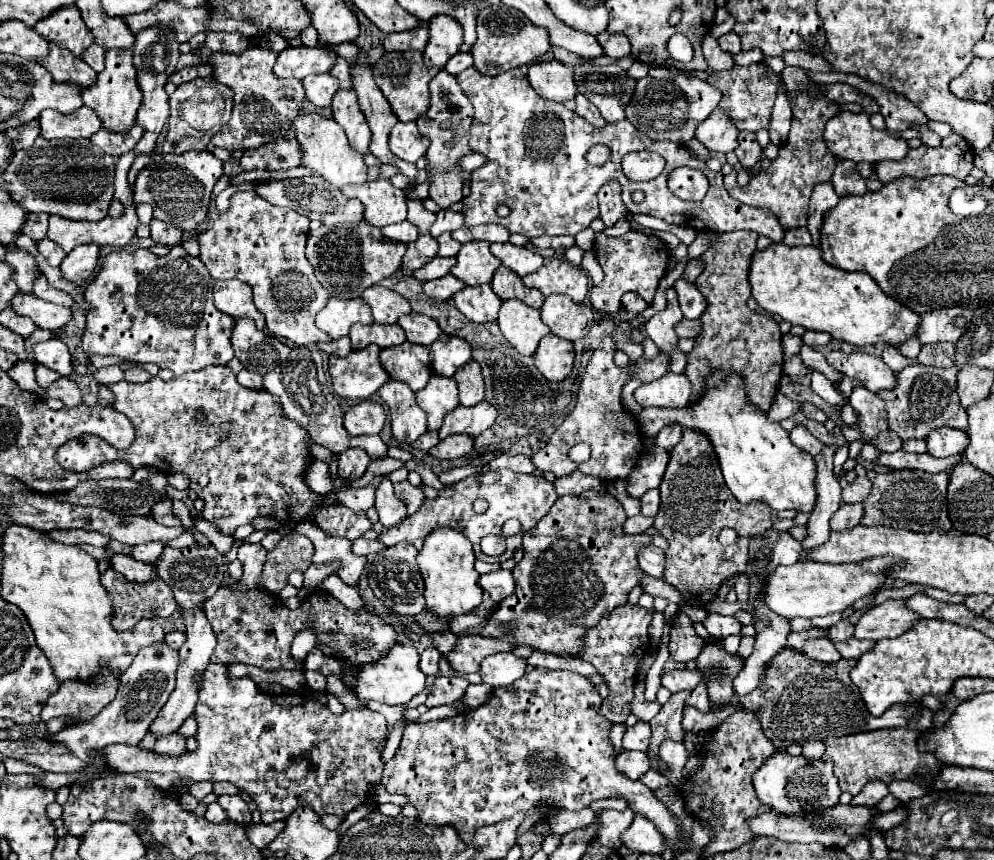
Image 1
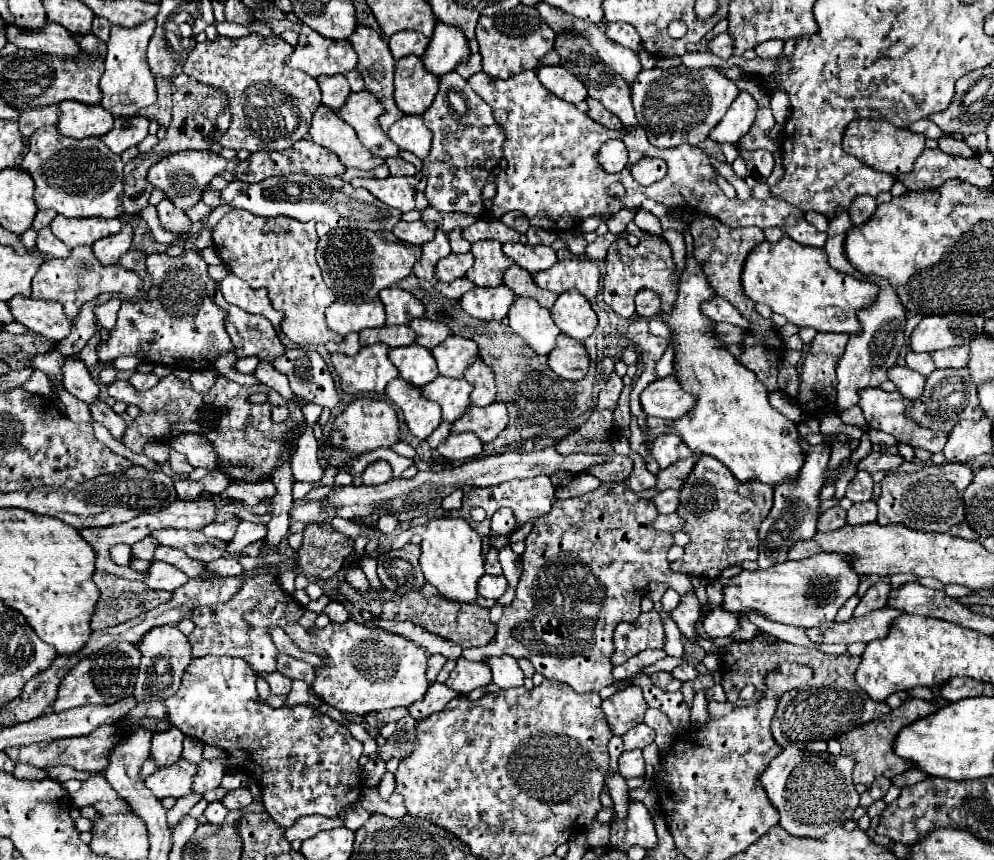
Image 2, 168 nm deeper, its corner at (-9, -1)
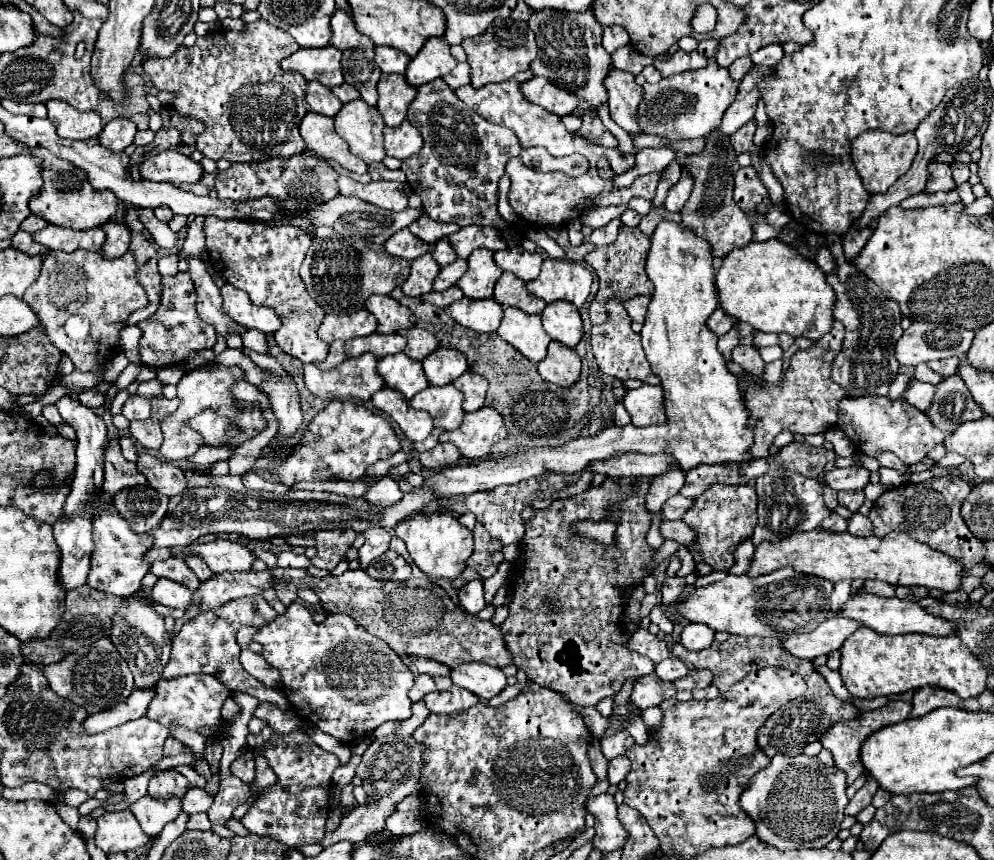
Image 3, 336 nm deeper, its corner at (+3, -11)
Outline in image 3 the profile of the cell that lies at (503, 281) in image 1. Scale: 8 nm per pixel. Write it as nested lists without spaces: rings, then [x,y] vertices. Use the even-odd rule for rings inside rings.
[[[502,273],[494,287],[494,299],[508,307],[518,307],[524,313],[542,313],[546,303],[526,291],[524,281],[512,273]]]

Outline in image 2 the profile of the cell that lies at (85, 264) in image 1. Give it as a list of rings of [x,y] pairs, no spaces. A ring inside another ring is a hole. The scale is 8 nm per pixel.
[[[126,223],[120,233],[96,241],[92,245],[92,249],[94,249],[96,257],[100,257],[100,261],[104,261],[104,265],[116,265],[120,261],[120,257],[130,249],[130,245],[132,245],[132,225]]]

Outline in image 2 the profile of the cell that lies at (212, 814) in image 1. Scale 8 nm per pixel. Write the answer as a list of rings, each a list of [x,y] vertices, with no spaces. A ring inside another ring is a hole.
[[[214,801],[214,803],[208,803],[206,811],[204,811],[204,817],[214,823],[214,825],[220,825],[220,821],[224,821],[224,817],[228,815],[228,809],[224,809],[224,805],[220,801]]]

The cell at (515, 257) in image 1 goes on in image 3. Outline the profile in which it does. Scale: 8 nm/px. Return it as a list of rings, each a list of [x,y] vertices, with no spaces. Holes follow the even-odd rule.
[[[520,245],[494,253],[494,261],[502,271],[510,271],[522,281],[532,281],[540,273],[542,257],[538,253],[528,253]]]

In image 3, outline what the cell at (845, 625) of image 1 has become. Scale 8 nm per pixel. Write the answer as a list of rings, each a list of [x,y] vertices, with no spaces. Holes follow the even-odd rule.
[[[864,581],[862,591],[876,593],[876,595],[886,595],[886,597],[892,597],[894,595],[894,587],[888,585],[888,583],[884,583],[884,581]]]

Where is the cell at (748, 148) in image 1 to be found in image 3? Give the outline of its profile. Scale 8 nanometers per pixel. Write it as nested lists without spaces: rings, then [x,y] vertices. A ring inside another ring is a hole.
[[[740,167],[736,171],[734,199],[742,211],[758,211],[762,215],[768,211],[768,205],[762,205],[768,201],[768,193],[754,167]]]

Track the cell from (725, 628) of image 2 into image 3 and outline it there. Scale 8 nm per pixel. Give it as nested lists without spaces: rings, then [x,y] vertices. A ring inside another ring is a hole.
[[[688,623],[684,627],[684,637],[680,637],[680,641],[684,639],[684,647],[692,649],[692,651],[702,651],[708,649],[714,641],[714,631],[710,627],[698,625],[698,623]]]

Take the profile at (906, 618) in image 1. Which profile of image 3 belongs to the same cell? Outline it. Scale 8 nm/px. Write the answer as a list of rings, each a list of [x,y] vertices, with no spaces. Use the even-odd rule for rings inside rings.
[[[828,617],[820,623],[812,633],[792,635],[782,645],[800,659],[816,659],[818,655],[828,655],[842,647],[844,639],[860,629],[860,623],[844,619],[844,617]]]

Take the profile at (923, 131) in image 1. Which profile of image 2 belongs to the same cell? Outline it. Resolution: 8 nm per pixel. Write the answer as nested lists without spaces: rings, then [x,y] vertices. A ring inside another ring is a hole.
[[[944,135],[942,139],[938,139],[938,143],[940,143],[940,149],[948,155],[962,155],[964,159],[976,159],[978,157],[964,141],[956,141],[956,139]]]

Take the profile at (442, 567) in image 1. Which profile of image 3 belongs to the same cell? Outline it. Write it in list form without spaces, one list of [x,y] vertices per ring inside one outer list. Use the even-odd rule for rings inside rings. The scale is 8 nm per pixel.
[[[436,513],[436,515],[416,515],[400,523],[394,533],[406,543],[414,565],[432,581],[438,579],[458,579],[464,569],[466,561],[472,555],[472,533],[458,523],[458,519],[450,513]]]

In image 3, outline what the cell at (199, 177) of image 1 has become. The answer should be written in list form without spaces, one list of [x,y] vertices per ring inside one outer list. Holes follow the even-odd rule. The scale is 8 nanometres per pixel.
[[[162,151],[140,165],[140,175],[148,181],[166,181],[170,185],[198,183],[204,175],[200,163],[178,151]]]

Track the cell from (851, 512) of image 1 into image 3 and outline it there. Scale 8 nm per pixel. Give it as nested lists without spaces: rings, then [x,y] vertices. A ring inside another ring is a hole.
[[[852,513],[852,517],[848,519],[848,533],[858,535],[858,537],[872,535],[872,523],[870,523],[870,519],[866,515]]]

